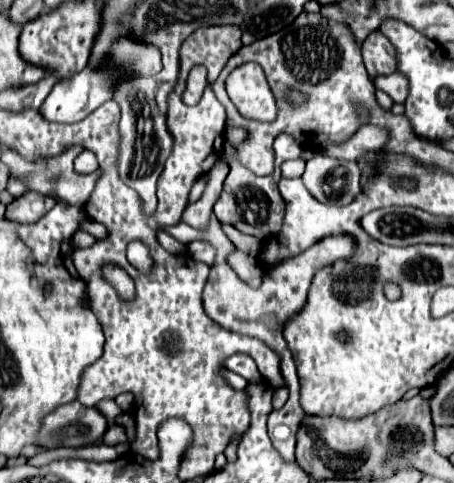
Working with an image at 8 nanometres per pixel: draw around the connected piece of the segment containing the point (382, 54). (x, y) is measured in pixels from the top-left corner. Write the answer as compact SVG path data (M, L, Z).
M380 29L372 31L370 37L364 39L362 57L367 73L372 79L397 71L396 50L389 39L380 33Z

